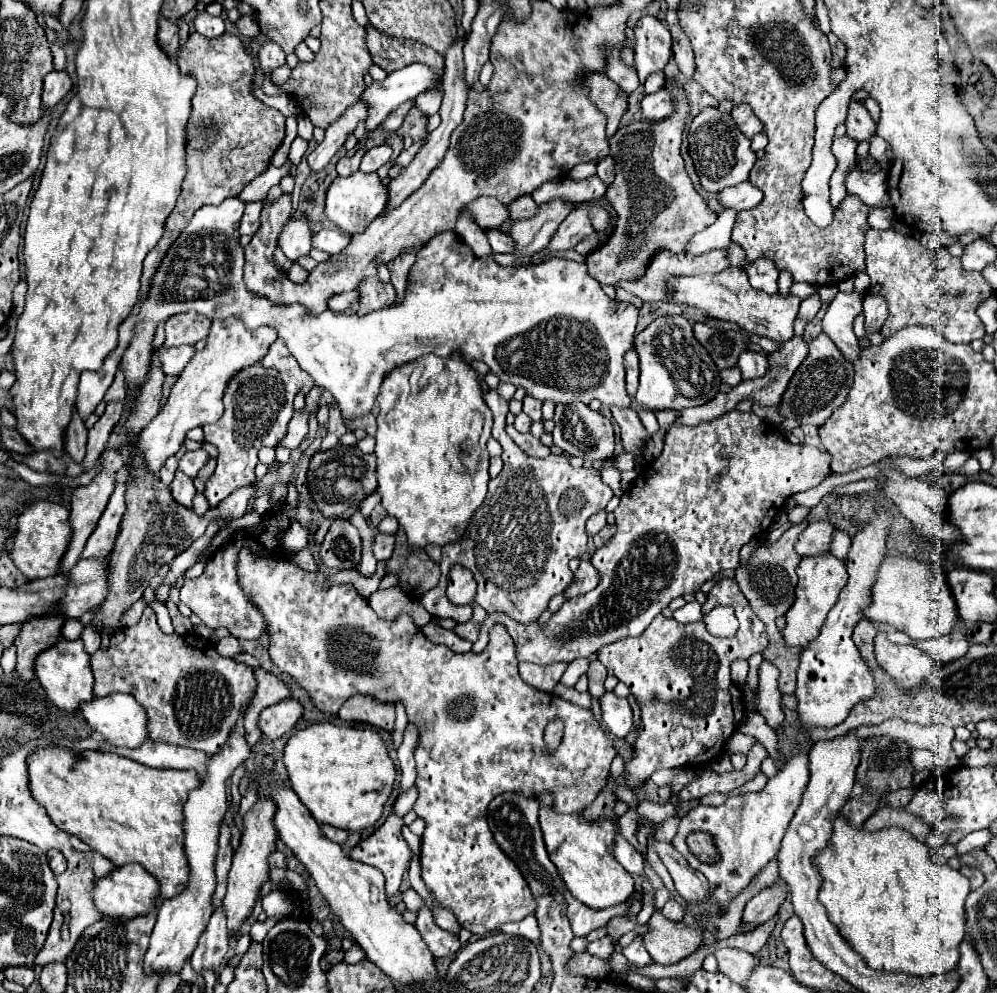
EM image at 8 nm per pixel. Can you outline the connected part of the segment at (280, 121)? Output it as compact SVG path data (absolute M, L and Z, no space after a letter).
M191 31L185 47L177 53L177 63L183 73L193 73L197 77L197 93L193 97L193 115L187 139L189 171L183 179L183 191L177 205L165 221L163 237L145 257L141 297L147 293L163 255L187 227L193 213L201 205L219 205L227 197L237 197L249 181L267 169L285 137L285 117L251 95L251 77L255 71L253 57L241 37L225 33L217 39L207 39L197 31Z

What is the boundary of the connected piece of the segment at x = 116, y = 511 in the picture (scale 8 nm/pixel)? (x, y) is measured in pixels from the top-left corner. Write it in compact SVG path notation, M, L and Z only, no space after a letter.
M117 481L115 483L115 489L113 489L113 495L95 527L95 531L91 533L85 549L83 549L83 559L89 559L89 557L97 557L97 555L105 555L115 539L117 539L117 533L119 533L119 523L123 519L123 511L125 511L125 481Z

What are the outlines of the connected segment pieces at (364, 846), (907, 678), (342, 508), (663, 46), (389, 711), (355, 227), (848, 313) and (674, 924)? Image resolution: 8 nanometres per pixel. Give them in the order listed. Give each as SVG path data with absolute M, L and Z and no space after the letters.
M395 811L387 821L365 841L361 841L353 851L351 859L367 863L383 871L387 897L393 897L399 891L401 877L409 869L415 853L401 835L403 817Z
M883 631L875 637L875 657L903 689L917 689L919 683L923 683L923 679L937 667L927 653L913 645L893 643Z
M337 445L331 451L319 451L313 455L309 463L307 479L309 489L313 493L313 501L327 517L337 515L349 519L359 509L359 503L377 489L375 455L363 455L357 445L355 447Z
M643 15L635 25L635 69L639 75L639 81L645 83L645 79L651 73L663 71L671 57L671 33L665 29L665 25L651 15Z
M355 695L343 703L339 709L339 719L345 723L367 723L383 731L393 731L395 709L371 697Z
M355 171L349 177L337 177L329 189L325 199L325 215L335 225L339 225L345 233L355 235L363 233L367 229L367 223L375 219L375 215L381 215L387 205L387 189L381 185L381 179L377 173L363 173Z
M837 293L823 317L823 331L831 337L831 341L847 359L855 359L859 355L859 343L853 333L853 319L859 313L861 313L859 293L851 295Z
M655 911L643 935L643 945L655 963L673 965L697 951L701 945L701 931L683 921L671 921L661 911Z

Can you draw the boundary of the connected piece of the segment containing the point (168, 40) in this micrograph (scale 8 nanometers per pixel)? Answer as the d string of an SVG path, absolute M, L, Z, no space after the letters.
M159 19L159 33L157 33L157 39L159 39L159 45L169 53L169 55L175 55L179 51L179 25L171 19Z

